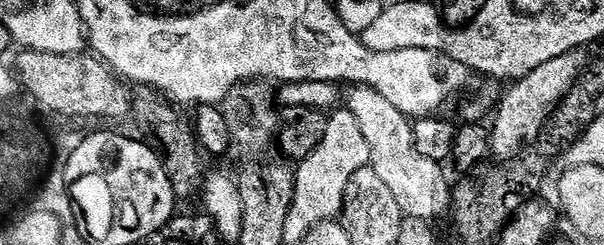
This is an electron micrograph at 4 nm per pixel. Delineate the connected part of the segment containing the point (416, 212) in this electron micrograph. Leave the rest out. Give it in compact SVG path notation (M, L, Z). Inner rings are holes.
M355 86L346 95L346 109L354 113L362 137L370 148L370 163L378 177L390 188L407 218L436 220L451 210L451 188L445 168L424 156L414 143L413 122L372 87Z

